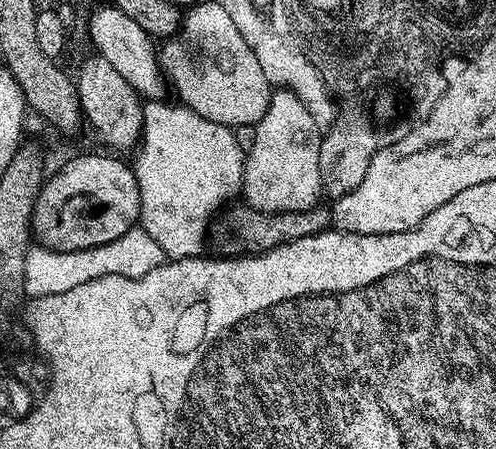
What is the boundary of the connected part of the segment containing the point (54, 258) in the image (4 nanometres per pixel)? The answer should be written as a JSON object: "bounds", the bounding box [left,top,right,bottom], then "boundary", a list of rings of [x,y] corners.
{"bounds":[25,230,167,297],"boundary":[[[134,230],[115,238],[115,242],[107,242],[98,248],[84,248],[78,252],[53,252],[40,246],[30,247],[25,253],[25,287],[30,297],[63,294],[63,290],[71,290],[75,286],[83,286],[83,282],[91,282],[104,276],[126,276],[135,278],[155,270],[166,263],[167,257],[158,242],[142,230]]]}

